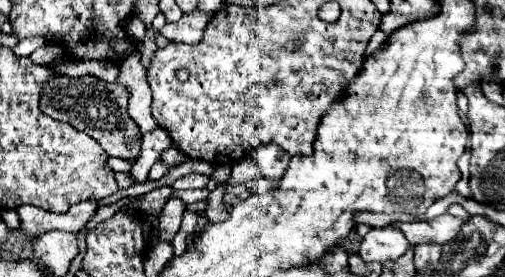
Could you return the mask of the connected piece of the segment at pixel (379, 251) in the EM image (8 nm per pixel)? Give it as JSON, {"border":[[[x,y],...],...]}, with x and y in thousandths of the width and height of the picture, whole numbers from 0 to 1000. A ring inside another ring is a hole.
{"border":[[[754,819],[754,827],[735,827],[711,892],[711,928],[719,942],[782,942],[790,935],[814,884],[798,856],[798,841],[786,819]]]}

